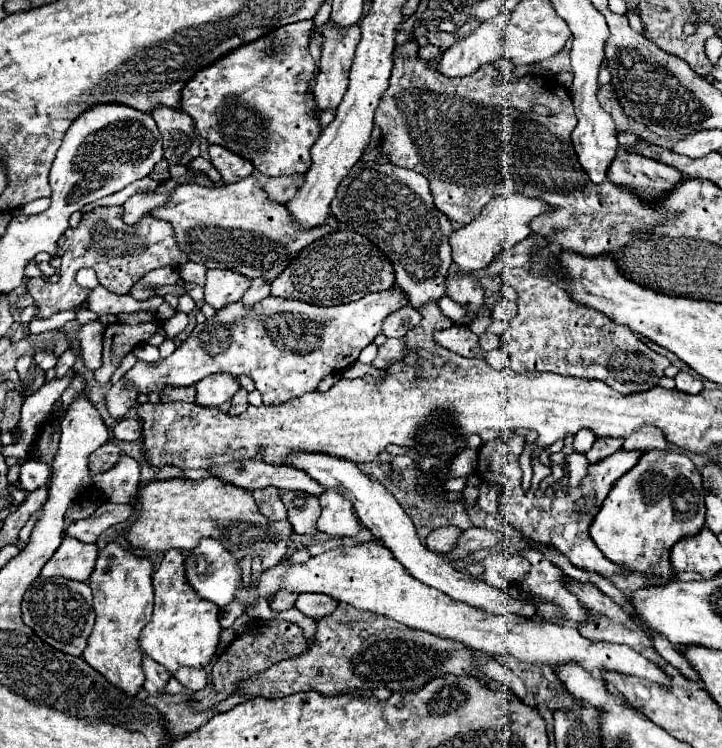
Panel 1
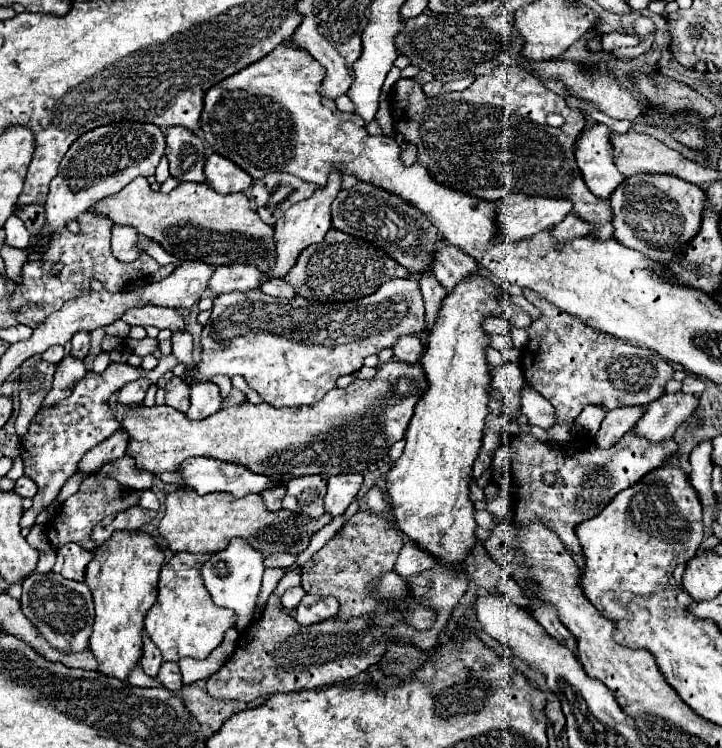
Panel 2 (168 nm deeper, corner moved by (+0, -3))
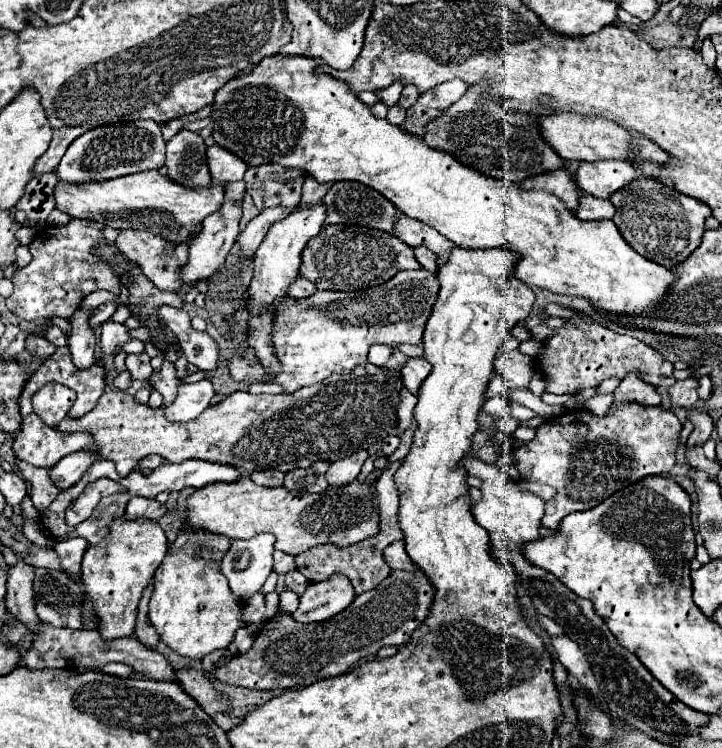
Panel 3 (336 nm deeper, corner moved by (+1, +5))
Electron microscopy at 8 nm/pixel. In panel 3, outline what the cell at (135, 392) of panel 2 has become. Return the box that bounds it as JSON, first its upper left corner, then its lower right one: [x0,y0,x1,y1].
[126,352,152,380]

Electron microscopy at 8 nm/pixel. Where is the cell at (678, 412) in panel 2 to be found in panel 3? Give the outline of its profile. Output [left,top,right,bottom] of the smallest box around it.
[670,378,698,408]

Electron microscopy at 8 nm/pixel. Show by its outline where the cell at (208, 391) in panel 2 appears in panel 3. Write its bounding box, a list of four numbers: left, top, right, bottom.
[164,380,214,422]

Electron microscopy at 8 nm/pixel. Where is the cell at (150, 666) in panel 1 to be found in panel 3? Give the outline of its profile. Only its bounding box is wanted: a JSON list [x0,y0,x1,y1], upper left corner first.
[134,584,158,648]

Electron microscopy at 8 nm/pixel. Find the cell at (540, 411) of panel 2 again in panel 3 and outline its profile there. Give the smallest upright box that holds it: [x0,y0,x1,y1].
[494,350,534,388]

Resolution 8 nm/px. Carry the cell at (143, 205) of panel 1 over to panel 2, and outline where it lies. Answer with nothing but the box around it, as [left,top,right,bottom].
[111,226,139,262]

